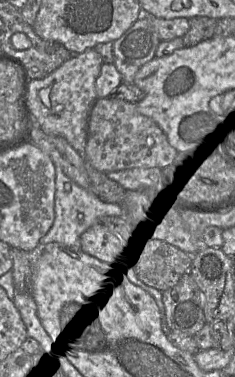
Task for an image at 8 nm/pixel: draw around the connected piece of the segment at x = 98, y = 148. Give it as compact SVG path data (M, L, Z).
M113 96L98 98L90 111L85 160L103 173L133 168L163 170L172 165L176 152L166 134L150 117L138 111L138 104Z

